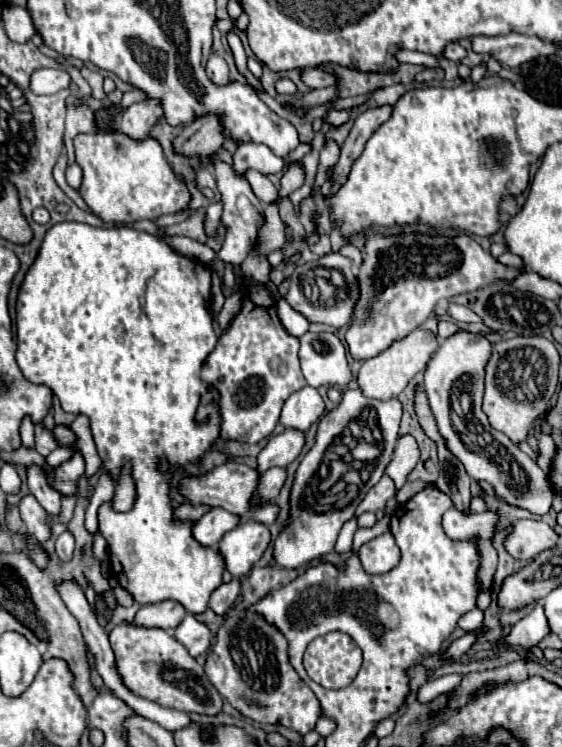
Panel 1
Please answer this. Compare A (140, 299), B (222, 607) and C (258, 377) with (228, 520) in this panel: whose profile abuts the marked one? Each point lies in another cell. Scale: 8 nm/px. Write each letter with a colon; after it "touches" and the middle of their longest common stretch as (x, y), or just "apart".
A: touches (197, 541)
B: apart
C: apart

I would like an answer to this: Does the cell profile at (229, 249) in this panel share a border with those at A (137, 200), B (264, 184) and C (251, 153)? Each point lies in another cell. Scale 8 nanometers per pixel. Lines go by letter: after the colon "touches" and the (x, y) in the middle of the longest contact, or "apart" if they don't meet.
A: apart
B: touches (253, 192)
C: touches (236, 174)

